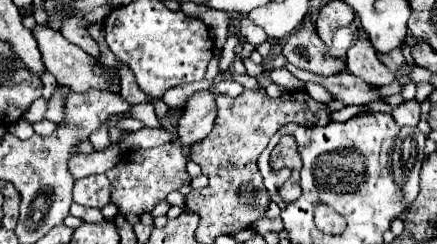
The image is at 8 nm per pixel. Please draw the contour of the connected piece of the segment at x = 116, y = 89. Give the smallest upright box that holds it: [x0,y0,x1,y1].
[34,26,120,94]

